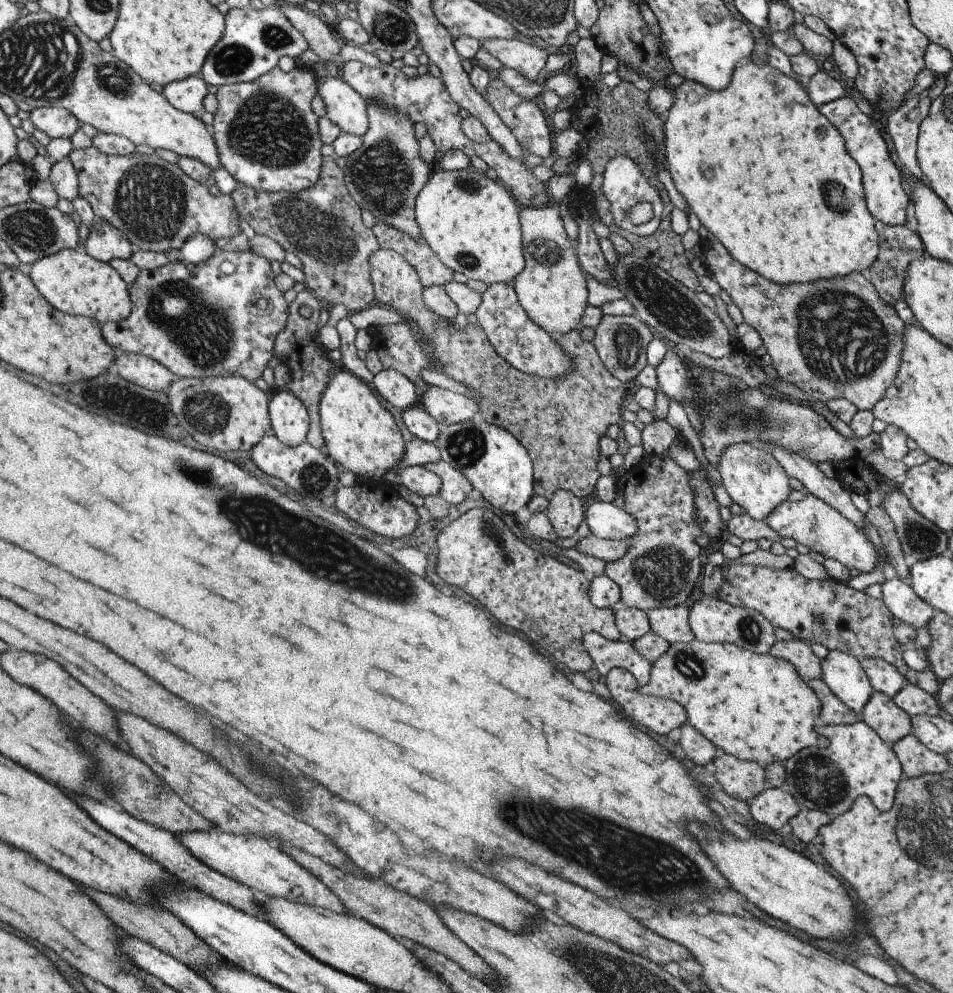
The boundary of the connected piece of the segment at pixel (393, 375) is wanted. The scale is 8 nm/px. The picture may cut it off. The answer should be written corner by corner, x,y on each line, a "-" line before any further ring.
383,368
374,375
371,384
378,396
398,410
406,410
420,400
417,386
397,370

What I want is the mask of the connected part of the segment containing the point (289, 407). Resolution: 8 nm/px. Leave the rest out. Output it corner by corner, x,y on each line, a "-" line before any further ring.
282,389
271,400
272,432
285,445
295,447
307,440
311,417
307,405
290,391

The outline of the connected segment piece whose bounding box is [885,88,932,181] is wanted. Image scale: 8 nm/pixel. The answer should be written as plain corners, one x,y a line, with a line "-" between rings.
930,88
912,96
901,107
890,113
885,122
893,138
898,160
906,167
912,177
926,181
917,161
917,140
919,126
928,116
932,99
928,95

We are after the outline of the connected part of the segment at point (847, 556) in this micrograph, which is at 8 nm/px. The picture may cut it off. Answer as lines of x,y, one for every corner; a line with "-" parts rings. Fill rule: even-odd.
806,493
804,500
781,502
772,513
763,520
774,529
780,538
793,538
796,542
808,546
809,550
820,552
824,558
834,558
846,568
856,568
860,572
874,570
878,562
878,552
867,539
862,529
850,522
840,511
832,508
828,503

